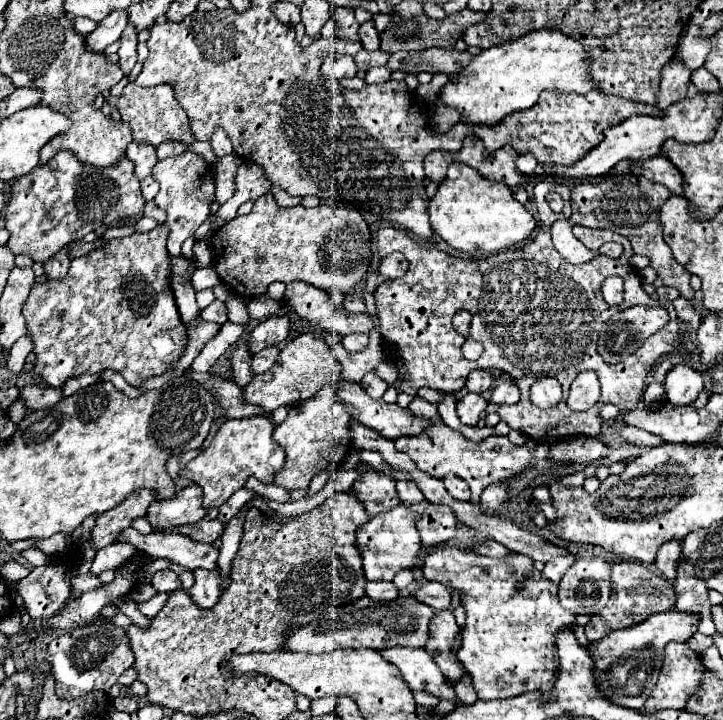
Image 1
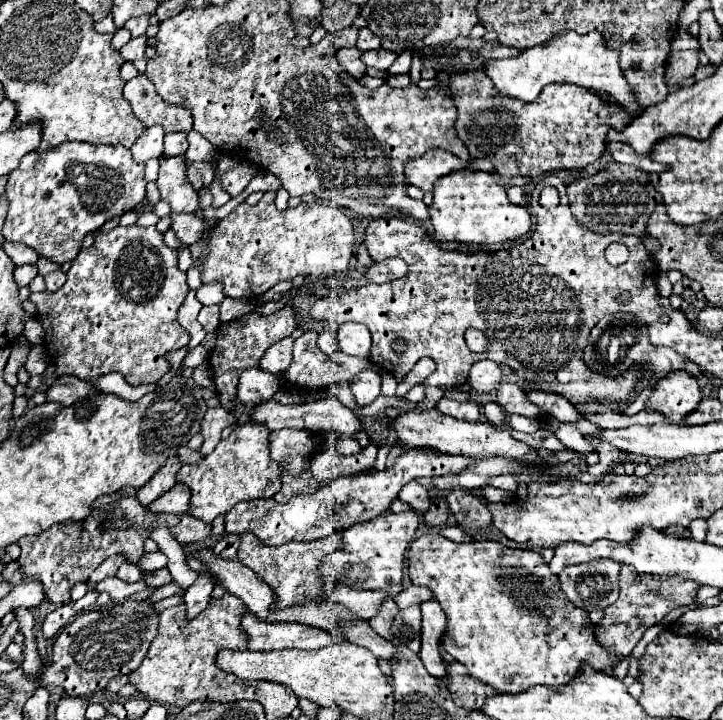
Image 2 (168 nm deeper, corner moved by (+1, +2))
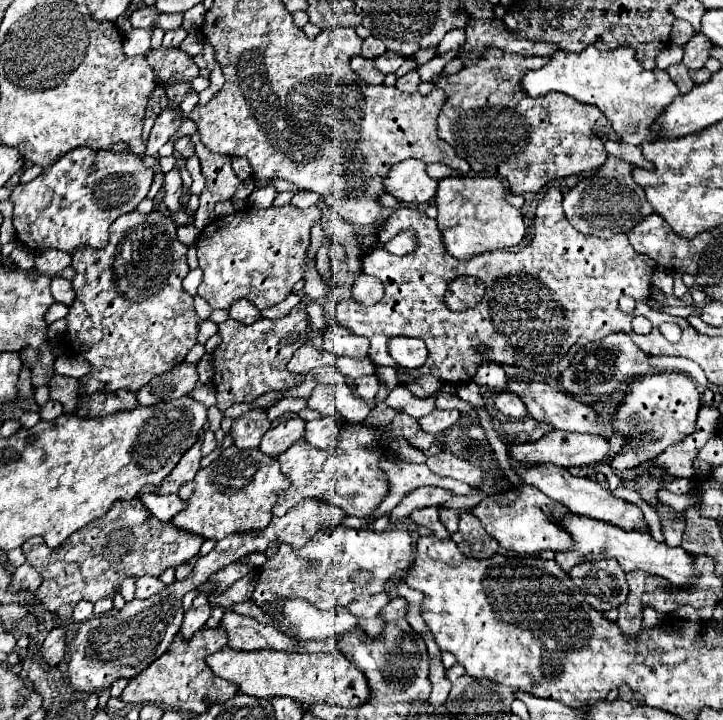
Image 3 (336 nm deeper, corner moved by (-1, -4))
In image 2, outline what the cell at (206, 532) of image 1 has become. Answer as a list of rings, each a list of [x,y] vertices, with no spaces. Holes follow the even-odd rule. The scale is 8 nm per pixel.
[[[113,493],[99,497],[83,521],[67,521],[53,525],[51,529],[43,531],[41,535],[27,535],[17,541],[21,547],[19,563],[25,575],[37,579],[43,583],[43,593],[47,601],[61,605],[71,597],[71,589],[77,583],[89,581],[89,575],[93,569],[97,569],[99,563],[103,563],[107,557],[123,555],[129,563],[137,563],[143,557],[143,541],[149,537],[149,531],[155,527],[167,527],[173,537],[179,541],[179,545],[189,543],[201,543],[211,535],[211,525],[205,521],[199,521],[191,515],[161,515],[151,513],[147,507],[143,507],[135,497],[127,497],[125,493]],[[125,519],[129,521],[129,529],[117,529],[111,527],[113,521]]]

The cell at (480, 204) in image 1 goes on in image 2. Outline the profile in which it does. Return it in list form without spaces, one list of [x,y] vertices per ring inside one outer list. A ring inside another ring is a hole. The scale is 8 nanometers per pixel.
[[[455,171],[435,181],[433,205],[429,207],[431,223],[435,227],[437,241],[459,241],[459,243],[505,243],[515,241],[531,229],[531,215],[525,207],[509,203],[505,187],[493,181],[493,173],[483,171]]]

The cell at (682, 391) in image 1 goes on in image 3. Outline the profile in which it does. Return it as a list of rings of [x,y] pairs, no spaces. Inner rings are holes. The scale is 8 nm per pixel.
[[[675,371],[659,373],[659,375],[651,375],[651,377],[647,375],[643,379],[633,381],[629,385],[629,391],[623,403],[617,409],[617,417],[613,419],[613,431],[627,435],[631,439],[643,439],[643,443],[647,443],[649,439],[651,449],[643,447],[643,451],[637,451],[637,453],[633,453],[631,449],[623,449],[615,457],[615,469],[623,471],[623,469],[637,467],[639,463],[663,453],[669,445],[683,441],[687,435],[693,433],[699,409],[701,409],[699,391],[693,379],[687,377],[685,373],[675,373]]]

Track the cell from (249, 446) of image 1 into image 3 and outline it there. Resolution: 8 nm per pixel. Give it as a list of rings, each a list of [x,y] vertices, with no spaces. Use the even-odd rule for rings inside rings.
[[[231,445],[209,467],[199,469],[191,483],[179,489],[177,495],[187,501],[187,507],[171,523],[183,531],[215,541],[237,531],[263,529],[271,521],[271,509],[279,491],[287,491],[289,485],[291,479],[285,479],[277,459],[263,455],[259,449],[239,451]]]

